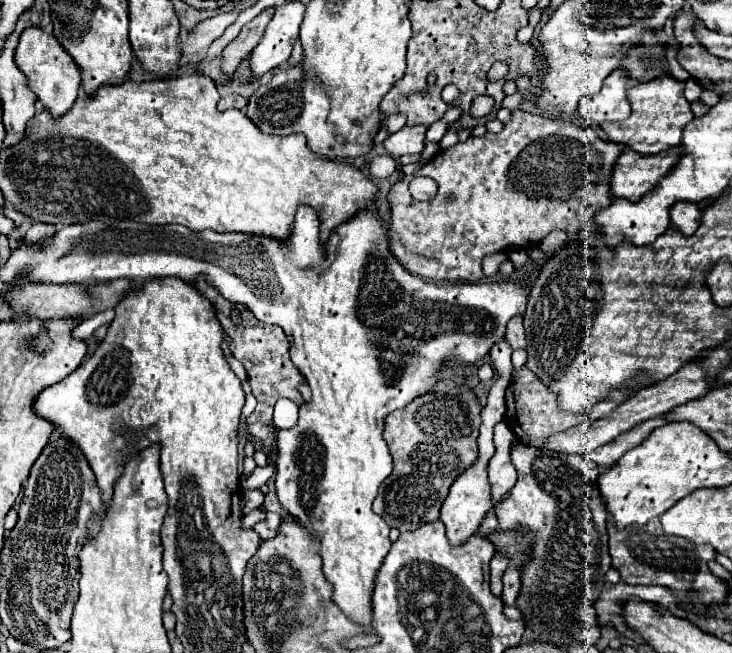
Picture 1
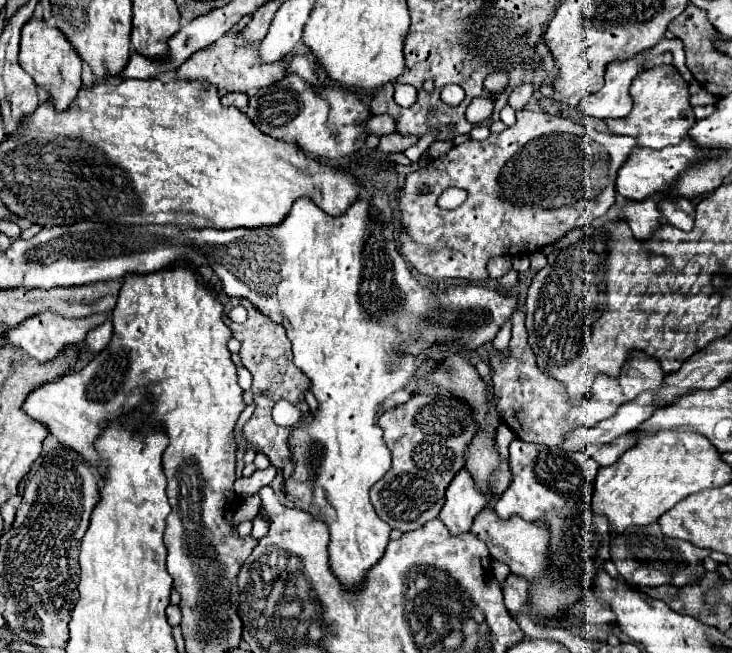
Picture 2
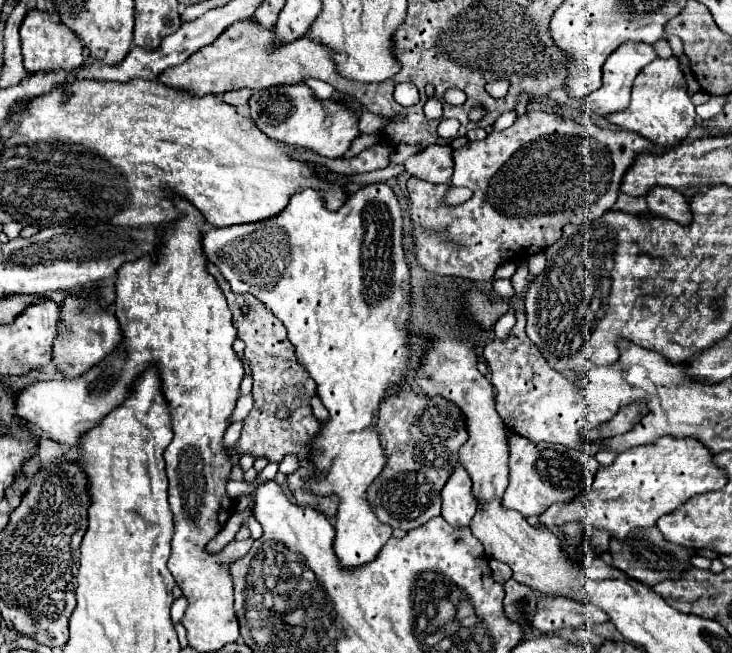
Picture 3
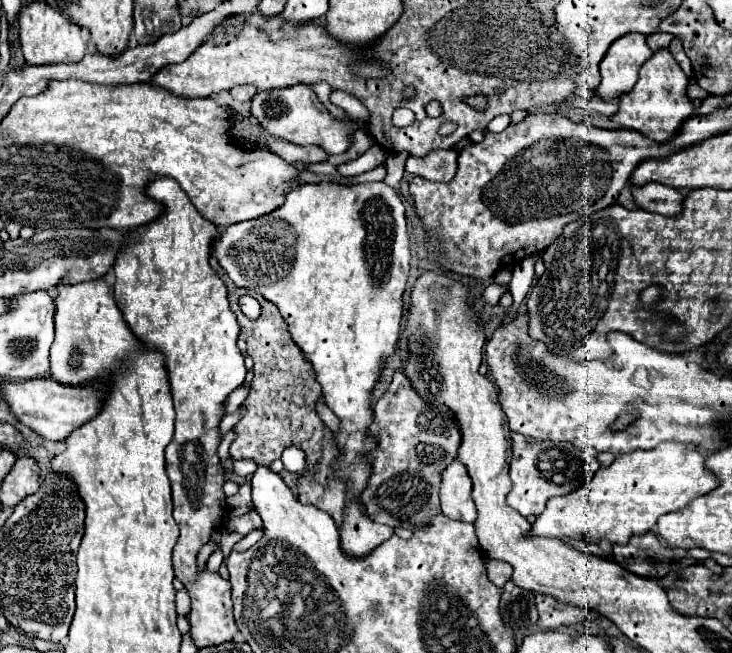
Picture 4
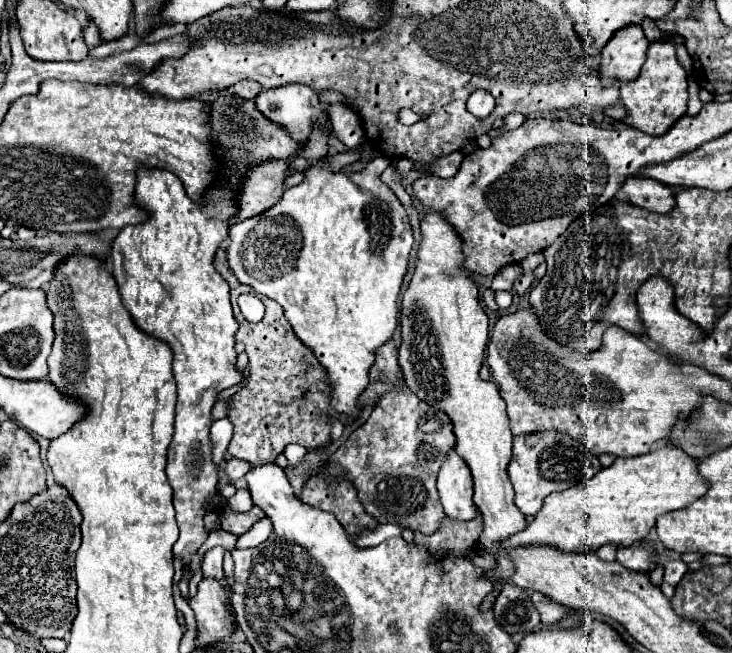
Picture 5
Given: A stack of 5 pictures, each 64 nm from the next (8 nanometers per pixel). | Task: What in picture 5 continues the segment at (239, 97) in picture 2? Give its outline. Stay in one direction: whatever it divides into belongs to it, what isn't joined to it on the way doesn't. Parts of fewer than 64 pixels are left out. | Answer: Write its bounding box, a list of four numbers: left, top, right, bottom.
[234,80,260,98]

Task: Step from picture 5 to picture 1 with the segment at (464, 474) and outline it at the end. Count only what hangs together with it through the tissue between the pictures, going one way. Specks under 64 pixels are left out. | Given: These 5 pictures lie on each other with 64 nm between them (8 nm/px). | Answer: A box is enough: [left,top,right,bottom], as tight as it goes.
[440,436,494,546]

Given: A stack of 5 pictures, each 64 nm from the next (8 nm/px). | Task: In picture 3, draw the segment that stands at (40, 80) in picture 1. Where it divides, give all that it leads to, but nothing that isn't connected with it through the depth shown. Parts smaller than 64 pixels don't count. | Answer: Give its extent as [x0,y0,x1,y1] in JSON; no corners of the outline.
[20,10,84,72]

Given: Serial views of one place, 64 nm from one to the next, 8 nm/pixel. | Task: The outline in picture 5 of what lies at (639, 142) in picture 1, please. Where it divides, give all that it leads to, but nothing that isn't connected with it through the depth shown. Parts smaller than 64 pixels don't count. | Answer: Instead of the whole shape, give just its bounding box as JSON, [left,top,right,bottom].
[620,42,688,136]

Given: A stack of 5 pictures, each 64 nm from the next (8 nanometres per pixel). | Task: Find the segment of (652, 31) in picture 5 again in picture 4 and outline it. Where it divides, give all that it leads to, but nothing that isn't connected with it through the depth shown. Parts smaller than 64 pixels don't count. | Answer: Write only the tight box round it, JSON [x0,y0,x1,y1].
[646,31,673,51]

